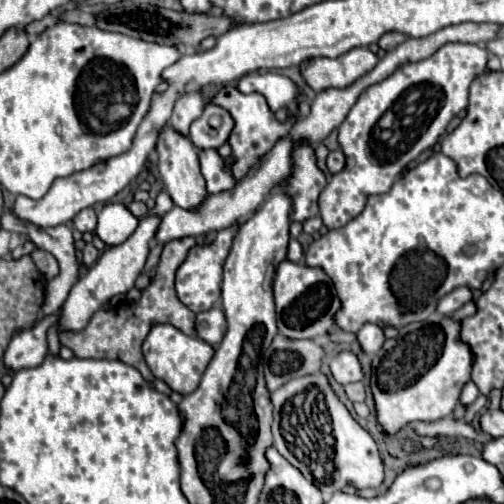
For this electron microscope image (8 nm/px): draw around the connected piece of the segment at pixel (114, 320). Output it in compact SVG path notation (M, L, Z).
M208 232L204 236L190 236L190 238L178 238L178 240L166 242L164 252L160 256L160 264L156 266L158 268L156 276L154 276L152 284L142 292L138 302L128 302L128 306L122 304L122 308L118 304L116 308L94 312L84 330L78 330L78 332L62 330L60 332L60 344L68 346L76 358L92 358L92 360L108 358L108 360L126 362L128 366L134 366L142 374L142 378L146 378L148 382L154 382L156 378L148 370L140 346L142 346L154 324L176 324L176 328L180 328L184 334L196 336L196 328L194 328L196 314L178 300L176 288L174 288L174 278L176 278L176 270L186 260L188 252L198 244L202 244L202 246L210 244L215 233Z

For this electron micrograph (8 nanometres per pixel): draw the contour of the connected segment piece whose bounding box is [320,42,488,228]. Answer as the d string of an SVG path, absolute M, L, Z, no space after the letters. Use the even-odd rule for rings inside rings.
M450 42L434 56L400 66L392 76L362 92L338 128L346 166L330 178L320 194L320 216L324 226L346 226L364 210L368 196L388 192L396 176L416 160L420 152L432 148L446 132L450 120L468 106L468 86L486 70L486 64L486 48L480 48L478 44Z

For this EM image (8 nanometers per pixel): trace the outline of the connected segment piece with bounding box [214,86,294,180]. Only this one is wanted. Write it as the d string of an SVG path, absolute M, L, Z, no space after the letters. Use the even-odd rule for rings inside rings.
M224 86L218 96L214 98L214 102L222 108L226 108L232 118L234 118L234 130L230 134L230 146L234 148L234 164L232 164L232 174L236 180L242 180L248 172L250 166L254 166L260 156L264 156L274 144L278 138L286 136L288 130L292 128L294 120L286 120L286 122L276 122L274 114L270 112L268 104L266 104L266 98L262 98L262 94L242 94L238 92L234 86Z

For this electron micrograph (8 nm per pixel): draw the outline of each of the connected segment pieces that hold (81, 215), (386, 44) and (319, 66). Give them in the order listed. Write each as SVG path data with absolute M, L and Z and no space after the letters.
M84 208L80 210L76 216L74 216L74 226L80 230L80 232L94 232L96 228L96 212L94 208Z
M384 34L384 36L378 40L378 46L380 46L382 50L392 50L392 48L396 48L398 44L402 44L404 40L406 40L404 34Z
M352 48L338 58L310 58L300 64L306 84L314 92L346 88L376 66L378 58L368 48Z

